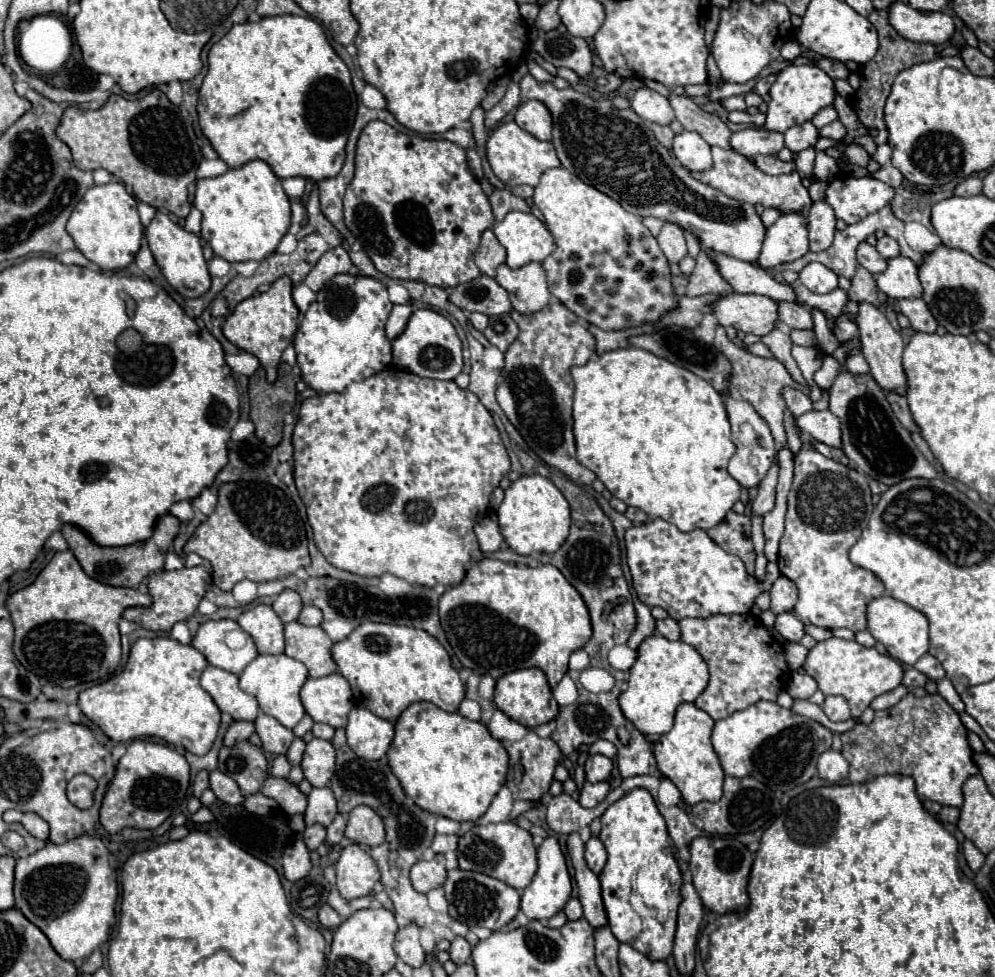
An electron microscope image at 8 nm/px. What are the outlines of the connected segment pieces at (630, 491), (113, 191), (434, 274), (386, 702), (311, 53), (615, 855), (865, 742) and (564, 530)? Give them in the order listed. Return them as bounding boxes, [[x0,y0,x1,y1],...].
[[571,348,741,532],[67,182,143,270],[343,120,495,288],[333,622,465,722],[199,16,357,180],[599,788,681,960],[839,692,979,808],[499,476,571,554]]

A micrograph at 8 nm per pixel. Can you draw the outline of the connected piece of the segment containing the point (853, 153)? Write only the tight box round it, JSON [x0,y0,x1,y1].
[845,144,869,166]

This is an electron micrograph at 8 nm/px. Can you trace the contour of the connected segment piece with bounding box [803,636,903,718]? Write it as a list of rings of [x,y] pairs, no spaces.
[[[835,636],[825,642],[817,642],[809,650],[803,670],[817,680],[819,690],[825,696],[829,694],[843,696],[851,706],[853,718],[859,718],[873,698],[895,690],[903,680],[903,666],[893,656],[879,654],[875,648],[865,648],[855,640],[841,640]]]

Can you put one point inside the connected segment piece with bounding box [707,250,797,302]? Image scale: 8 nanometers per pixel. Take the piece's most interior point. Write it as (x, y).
(746, 278)

